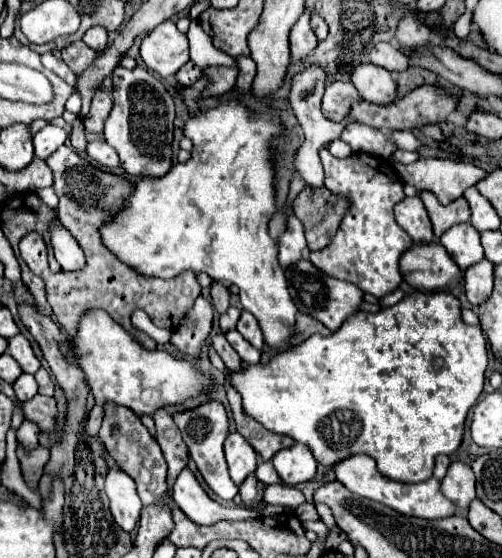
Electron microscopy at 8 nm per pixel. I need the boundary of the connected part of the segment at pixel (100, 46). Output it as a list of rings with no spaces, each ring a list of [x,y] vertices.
[[[91,27],[83,35],[83,41],[95,51],[103,51],[107,47],[107,31],[103,27]]]

